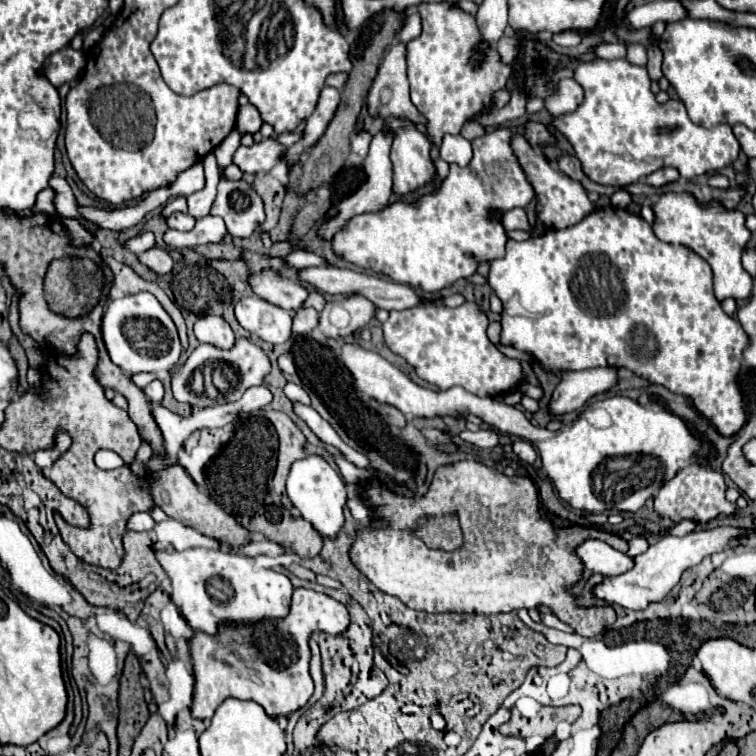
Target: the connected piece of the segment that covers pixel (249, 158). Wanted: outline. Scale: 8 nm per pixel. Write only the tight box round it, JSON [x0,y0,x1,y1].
[232,138,284,172]

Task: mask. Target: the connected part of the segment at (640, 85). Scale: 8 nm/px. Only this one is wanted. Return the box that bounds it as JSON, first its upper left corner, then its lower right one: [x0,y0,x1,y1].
[550,58,740,186]

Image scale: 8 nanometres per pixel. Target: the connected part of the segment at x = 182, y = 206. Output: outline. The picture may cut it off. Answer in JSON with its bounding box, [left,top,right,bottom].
[164,196,188,218]

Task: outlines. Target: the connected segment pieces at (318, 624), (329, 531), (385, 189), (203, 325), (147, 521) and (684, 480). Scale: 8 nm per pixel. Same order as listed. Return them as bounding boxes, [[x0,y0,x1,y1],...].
[[188,588,350,720],[286,454,346,538],[320,132,392,240],[194,314,236,350],[130,512,154,530],[656,464,736,522]]

